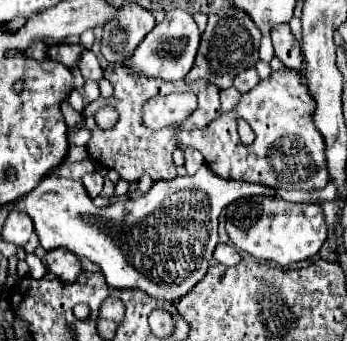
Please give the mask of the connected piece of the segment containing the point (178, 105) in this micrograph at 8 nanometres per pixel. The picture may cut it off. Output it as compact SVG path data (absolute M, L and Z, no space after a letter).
M167 94L149 100L143 108L143 122L153 128L173 126L185 120L197 108L197 98L193 94Z

